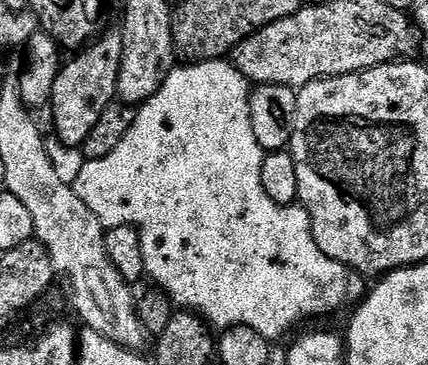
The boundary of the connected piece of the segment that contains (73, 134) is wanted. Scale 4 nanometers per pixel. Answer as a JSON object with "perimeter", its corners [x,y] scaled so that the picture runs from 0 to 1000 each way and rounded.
{"perimeter":[[[243,85],[238,96],[213,112],[201,132],[178,140],[166,167],[140,184],[133,214],[124,225],[114,310],[129,326],[129,362],[138,384],[157,405],[182,408],[208,378],[217,345],[227,345],[227,323],[245,312],[257,285],[271,282],[273,214],[283,192],[283,148],[287,145],[287,90]]]}

